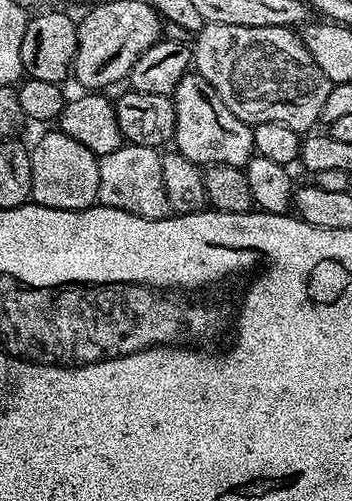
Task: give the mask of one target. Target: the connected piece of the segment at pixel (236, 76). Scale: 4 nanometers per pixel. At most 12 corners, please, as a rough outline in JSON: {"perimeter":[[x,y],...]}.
{"perimeter":[[206,23],[192,67],[251,125],[300,133],[332,86],[289,27]]}

